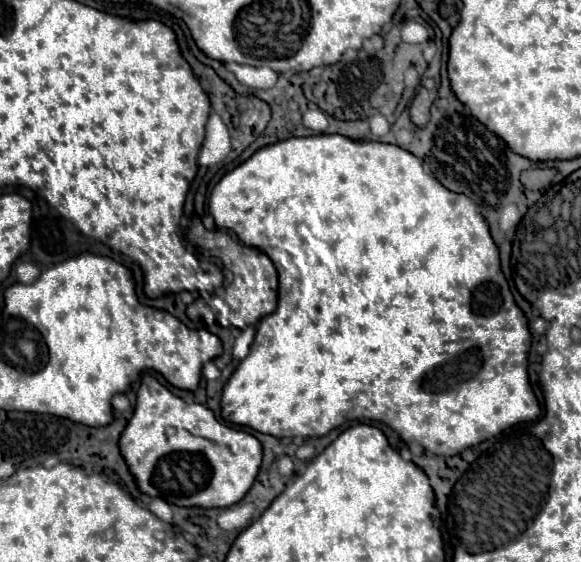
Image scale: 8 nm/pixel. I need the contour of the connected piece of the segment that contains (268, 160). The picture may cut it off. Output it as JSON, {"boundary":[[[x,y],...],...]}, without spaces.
{"boundary":[[[339,134],[289,138],[257,150],[249,160],[225,174],[211,192],[209,212],[217,228],[235,232],[245,246],[267,254],[279,274],[277,310],[259,322],[249,354],[223,386],[221,418],[225,422],[275,438],[321,438],[349,420],[373,420],[387,424],[403,442],[417,442],[429,454],[455,456],[515,424],[531,422],[541,414],[527,376],[527,352],[531,344],[527,318],[511,296],[487,222],[467,196],[449,192],[431,174],[423,172],[423,162],[411,152],[393,144],[353,142]]]}

